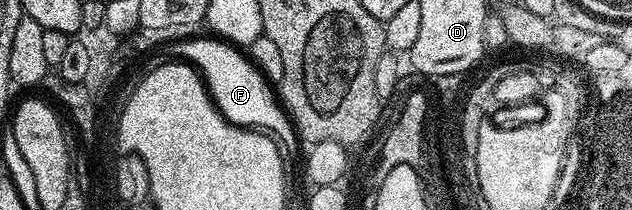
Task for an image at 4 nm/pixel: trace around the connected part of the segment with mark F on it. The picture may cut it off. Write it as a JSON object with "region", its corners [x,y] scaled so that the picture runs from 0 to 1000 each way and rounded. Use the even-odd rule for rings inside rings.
{"region":[[[342,181],[334,186],[293,186],[290,200],[258,214],[250,248],[255,267],[250,314],[253,324],[297,324],[297,343],[310,362],[310,400],[316,400],[316,438],[323,438],[323,476],[329,476],[329,514],[335,514],[335,533],[348,552],[348,590],[354,590],[354,610],[367,610],[367,619],[373,610],[381,638],[396,638],[402,600],[421,590],[440,619],[453,657],[456,695],[472,695],[470,633],[451,519],[440,490],[432,424],[411,357],[405,310],[384,243],[375,238],[369,214]]]}

